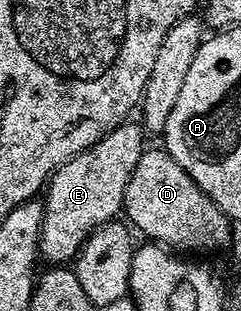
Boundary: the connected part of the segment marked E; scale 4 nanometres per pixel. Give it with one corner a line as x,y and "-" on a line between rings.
138,121
122,122
113,132
109,132
97,144
93,144
76,158
71,158
51,175
45,186
43,202
43,223
39,233
39,258
47,264
67,264
72,261
87,243
87,238
98,226
118,219
123,209
125,188
129,184
129,176
133,176
133,168
137,168
137,160
141,160
145,149
145,131

